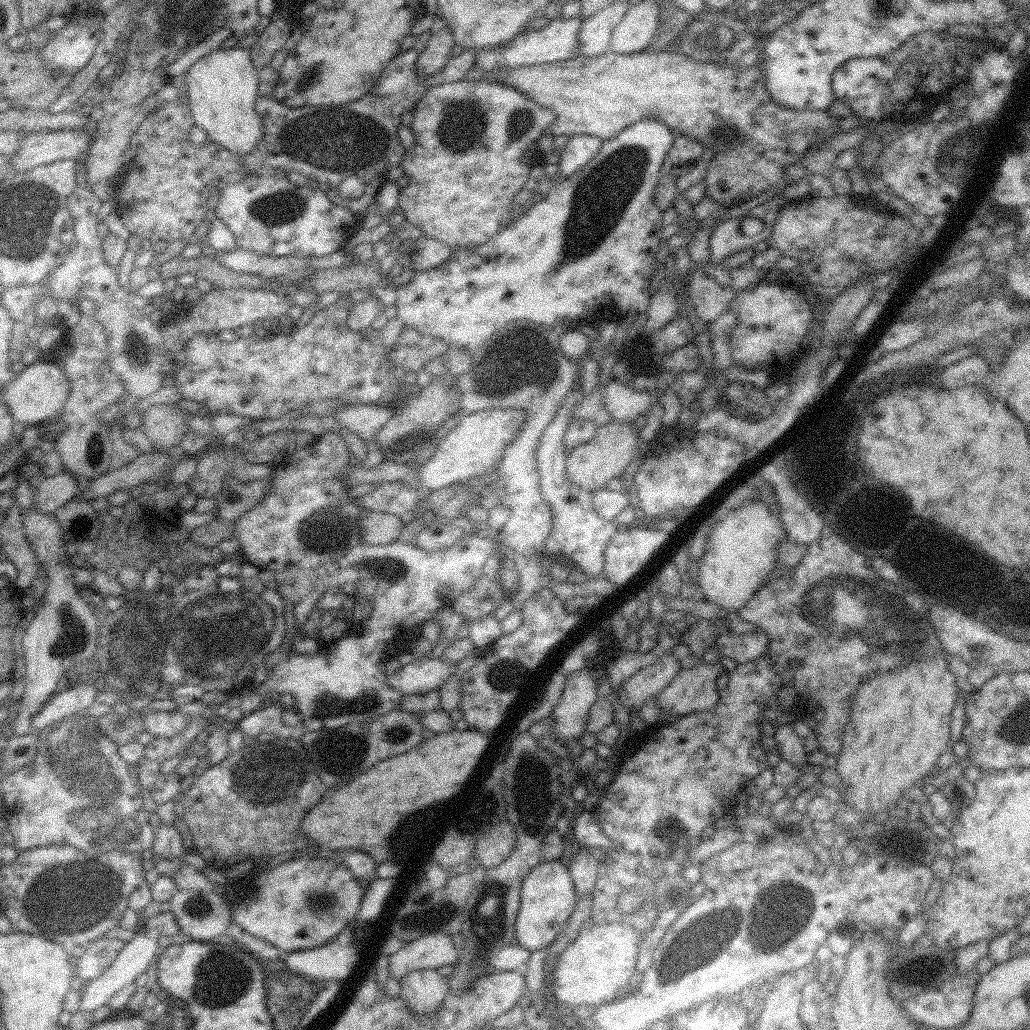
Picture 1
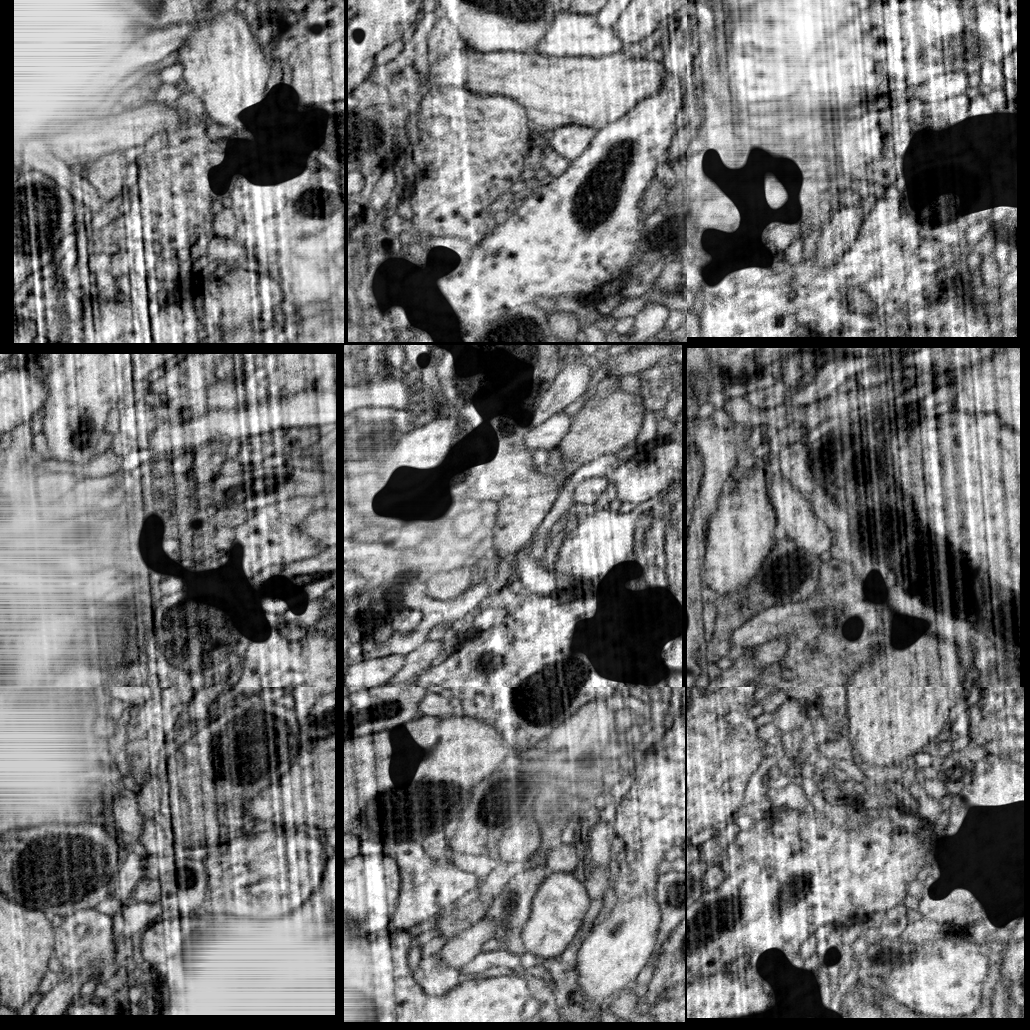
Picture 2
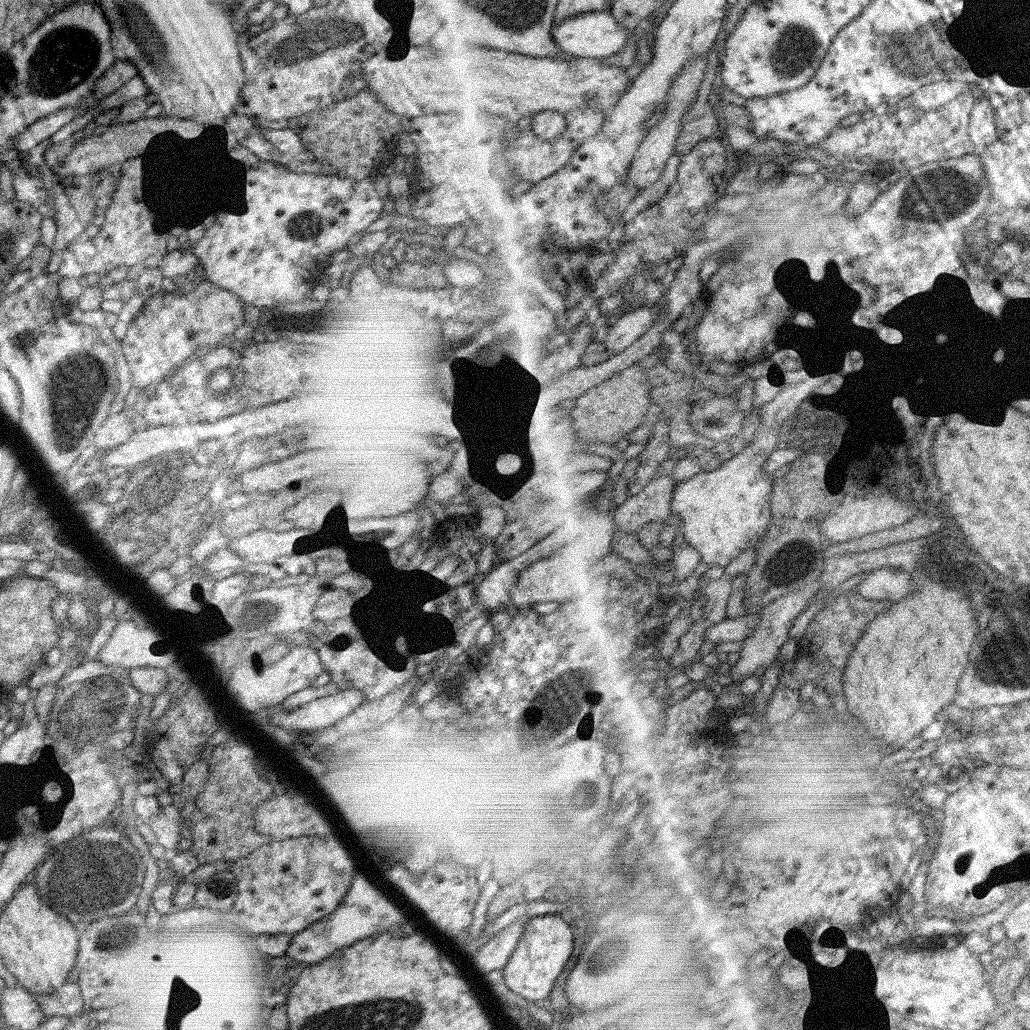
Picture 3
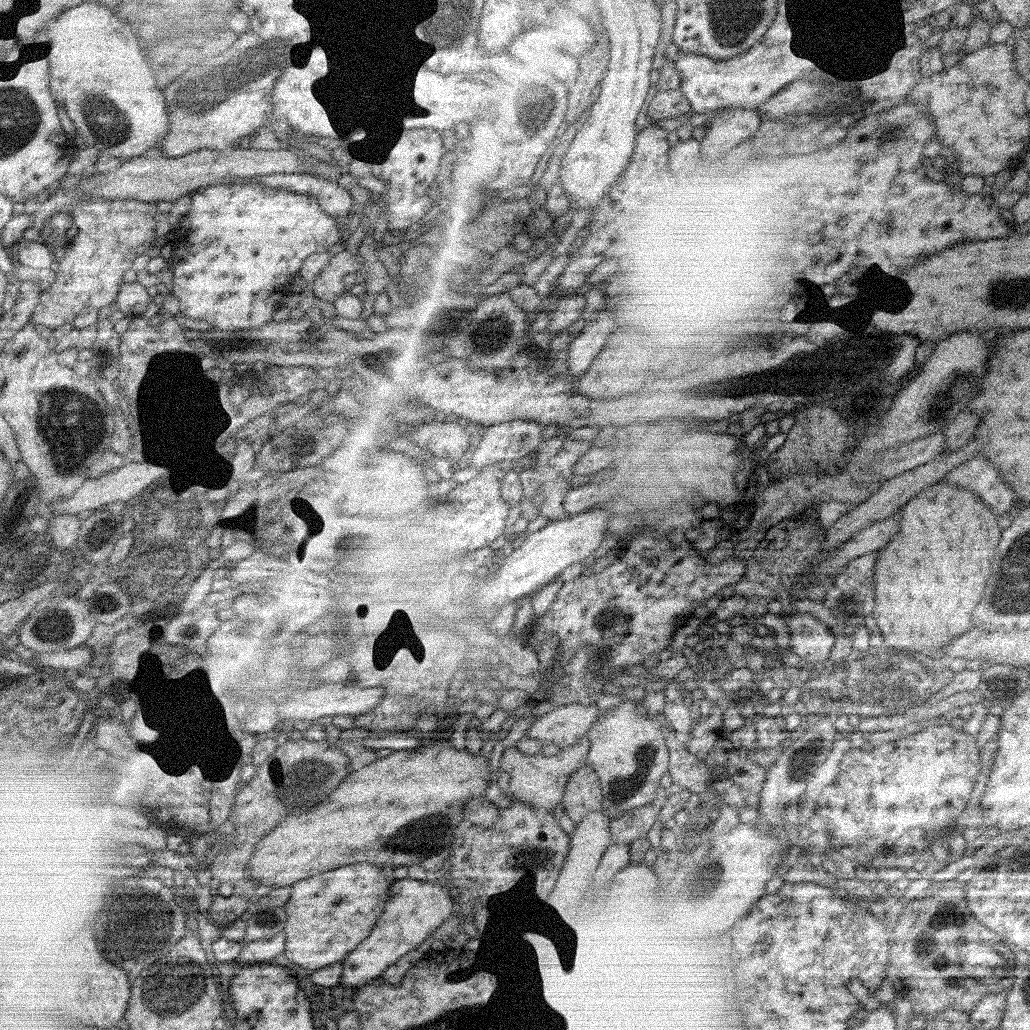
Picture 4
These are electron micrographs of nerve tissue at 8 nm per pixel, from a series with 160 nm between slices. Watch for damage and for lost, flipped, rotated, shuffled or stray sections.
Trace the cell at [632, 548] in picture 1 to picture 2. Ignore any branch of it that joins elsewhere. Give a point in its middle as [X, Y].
[605, 539]

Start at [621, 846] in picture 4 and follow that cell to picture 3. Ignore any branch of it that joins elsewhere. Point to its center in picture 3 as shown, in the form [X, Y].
[495, 954]

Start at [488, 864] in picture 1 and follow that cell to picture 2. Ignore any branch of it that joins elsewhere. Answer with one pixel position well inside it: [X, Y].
[520, 844]

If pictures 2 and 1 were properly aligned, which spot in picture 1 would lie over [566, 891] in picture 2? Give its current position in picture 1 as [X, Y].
[552, 886]

